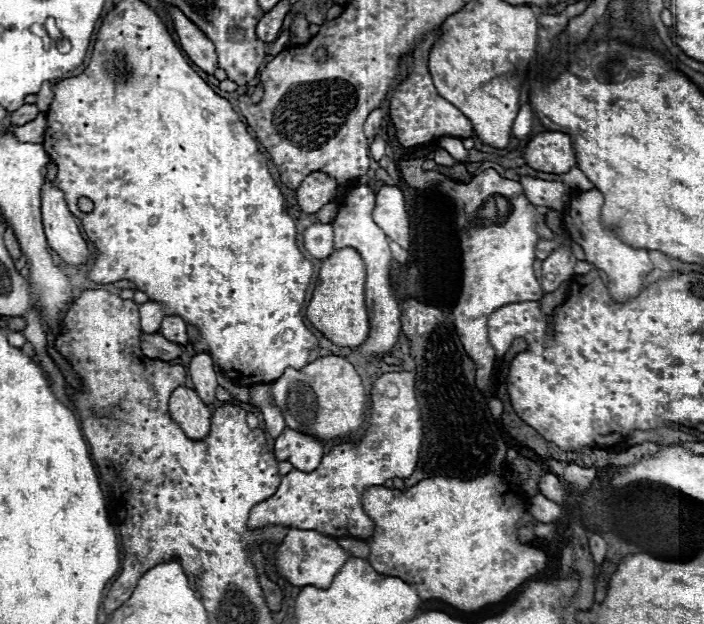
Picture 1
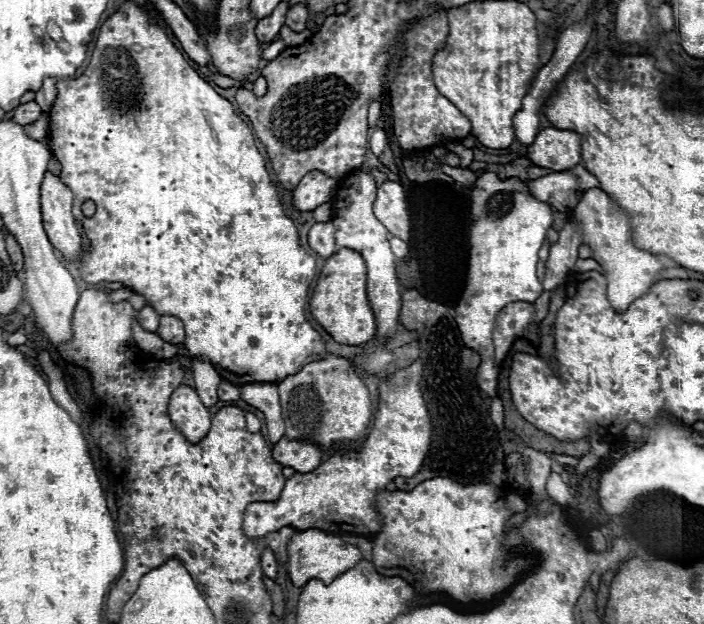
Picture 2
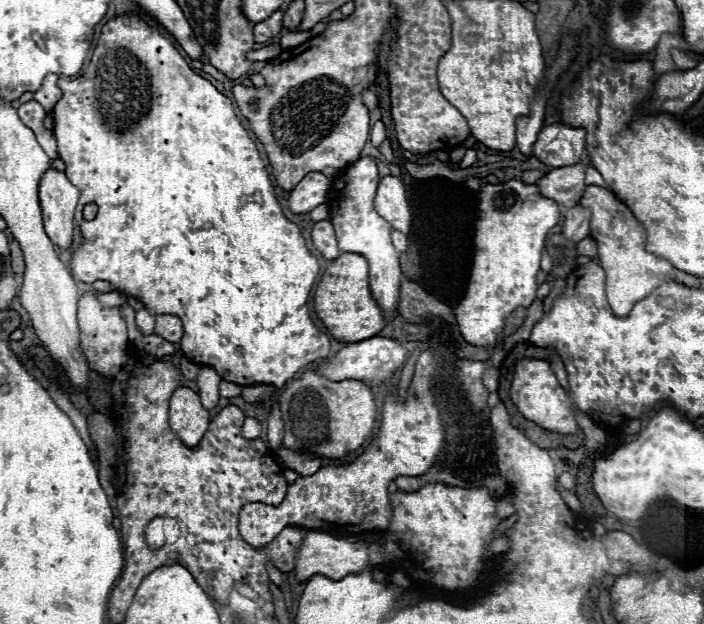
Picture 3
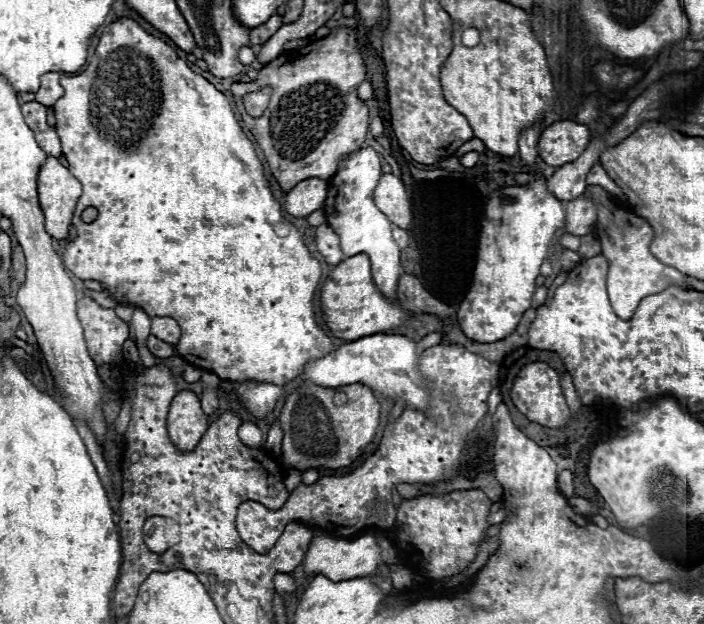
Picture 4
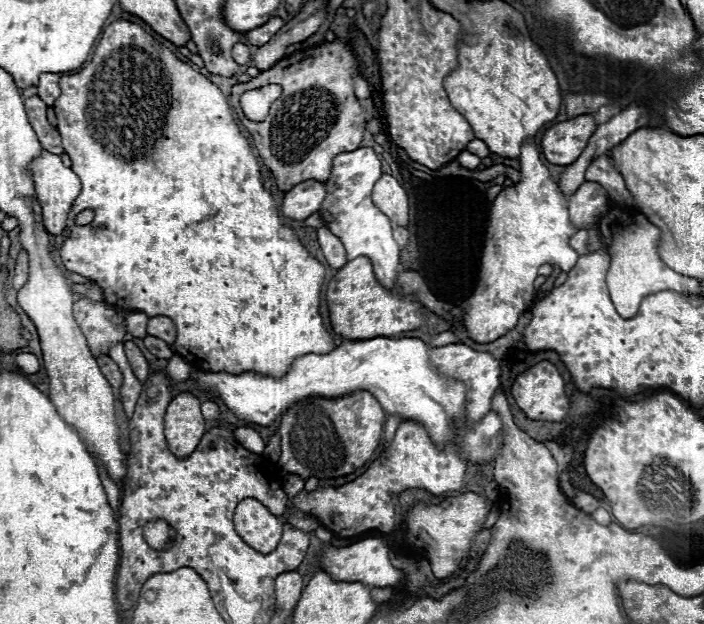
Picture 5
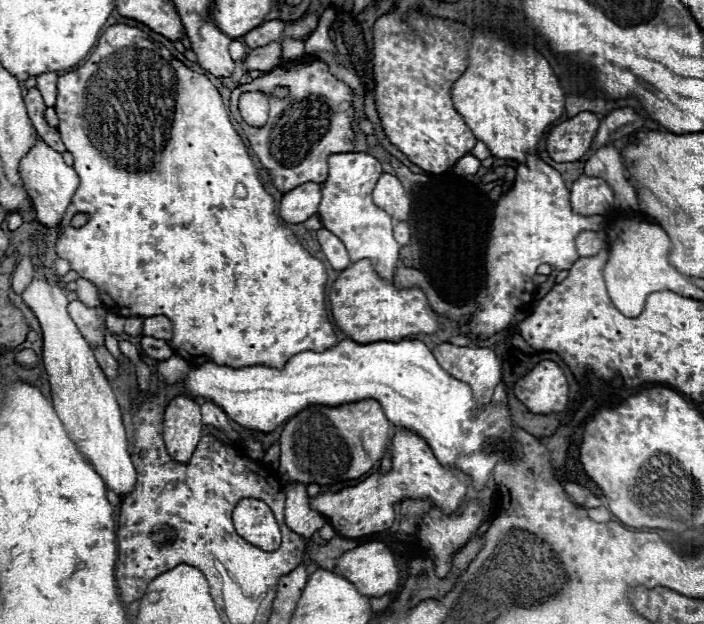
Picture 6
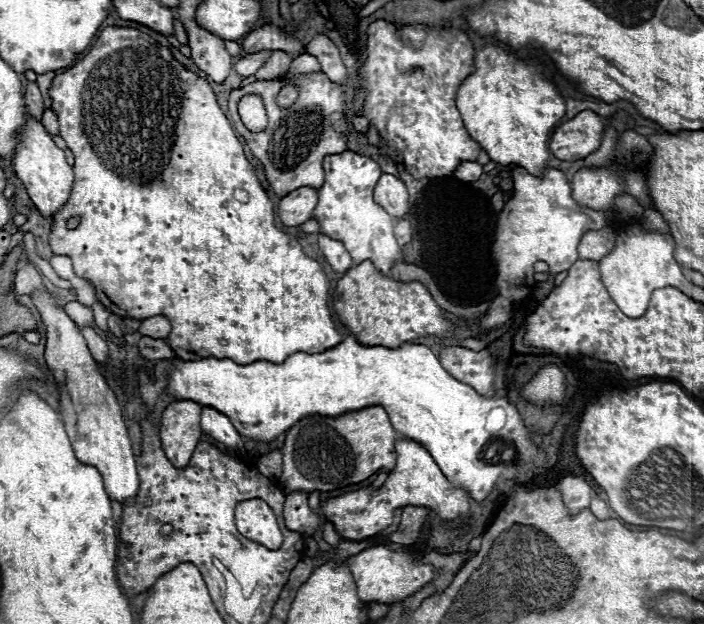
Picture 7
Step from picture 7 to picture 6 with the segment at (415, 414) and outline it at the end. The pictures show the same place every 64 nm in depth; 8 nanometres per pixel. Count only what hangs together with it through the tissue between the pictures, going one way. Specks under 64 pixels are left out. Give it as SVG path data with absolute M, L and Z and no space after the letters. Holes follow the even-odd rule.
M342 340L320 354L300 352L292 356L282 370L266 366L230 368L202 364L192 368L182 384L188 396L216 402L234 422L260 432L272 432L284 426L288 418L310 404L340 406L374 398L382 404L394 426L418 432L442 464L456 464L470 474L476 490L486 486L496 462L504 460L512 446L510 410L504 404L488 404L482 412L476 412L470 386L444 372L432 350L420 340L370 344Z

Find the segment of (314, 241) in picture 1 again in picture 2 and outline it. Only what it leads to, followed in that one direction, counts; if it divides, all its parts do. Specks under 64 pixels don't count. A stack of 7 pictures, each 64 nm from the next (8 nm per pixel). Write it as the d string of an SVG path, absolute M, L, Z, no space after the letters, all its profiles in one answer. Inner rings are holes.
M316 222L308 230L308 246L322 258L330 258L338 248L334 244L334 226L332 222Z

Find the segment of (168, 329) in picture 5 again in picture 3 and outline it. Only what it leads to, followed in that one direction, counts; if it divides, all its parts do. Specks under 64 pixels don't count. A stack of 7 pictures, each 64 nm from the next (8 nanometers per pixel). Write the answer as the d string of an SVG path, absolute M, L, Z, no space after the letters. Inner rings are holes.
M166 314L166 316L156 316L154 334L160 334L164 340L168 340L168 342L172 342L172 344L174 344L174 342L180 342L180 340L182 340L182 334L184 334L180 318L170 316L170 314Z

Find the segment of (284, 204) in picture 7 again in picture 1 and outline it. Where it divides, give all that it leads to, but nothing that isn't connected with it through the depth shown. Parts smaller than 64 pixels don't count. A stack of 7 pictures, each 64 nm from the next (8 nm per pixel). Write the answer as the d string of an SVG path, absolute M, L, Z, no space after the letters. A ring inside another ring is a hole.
M312 172L310 176L304 178L300 188L296 190L296 198L304 212L316 214L320 208L324 208L328 202L334 200L336 188L338 182L334 178L330 178L324 172Z

